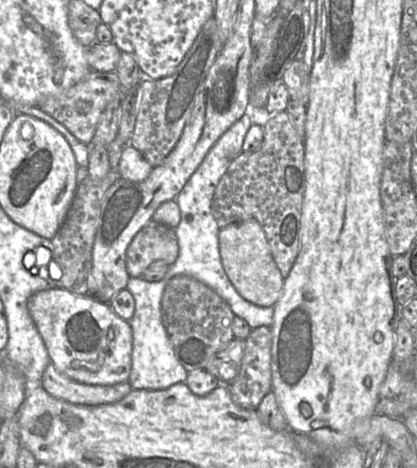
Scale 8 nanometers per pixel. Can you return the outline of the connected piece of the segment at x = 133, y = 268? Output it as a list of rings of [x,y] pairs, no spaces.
[[[151,220],[132,239],[126,251],[126,269],[130,277],[139,278],[156,260],[172,265],[179,246],[175,230]]]

